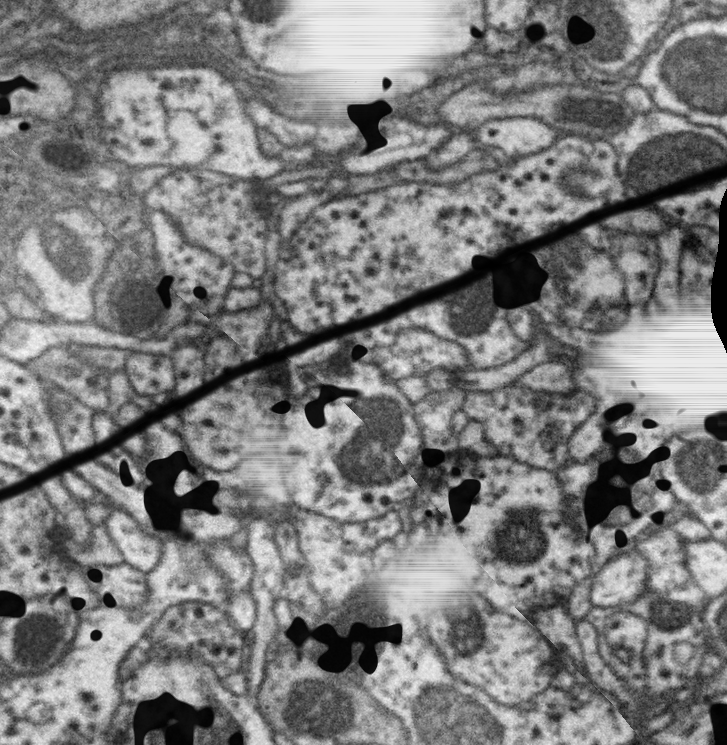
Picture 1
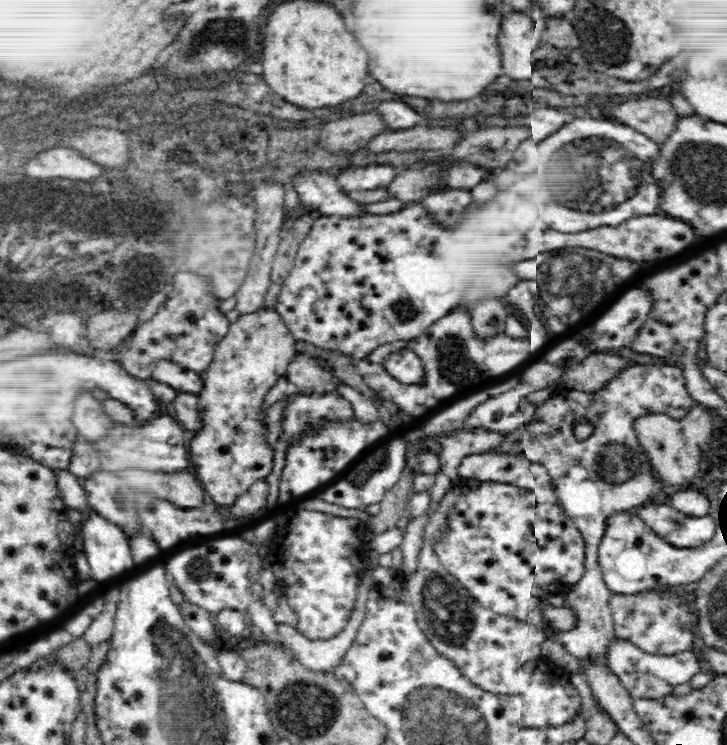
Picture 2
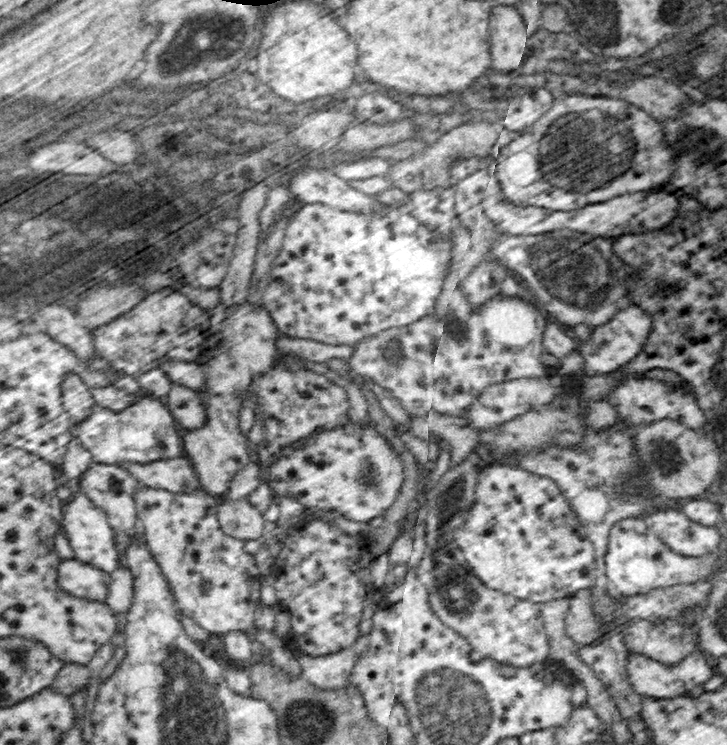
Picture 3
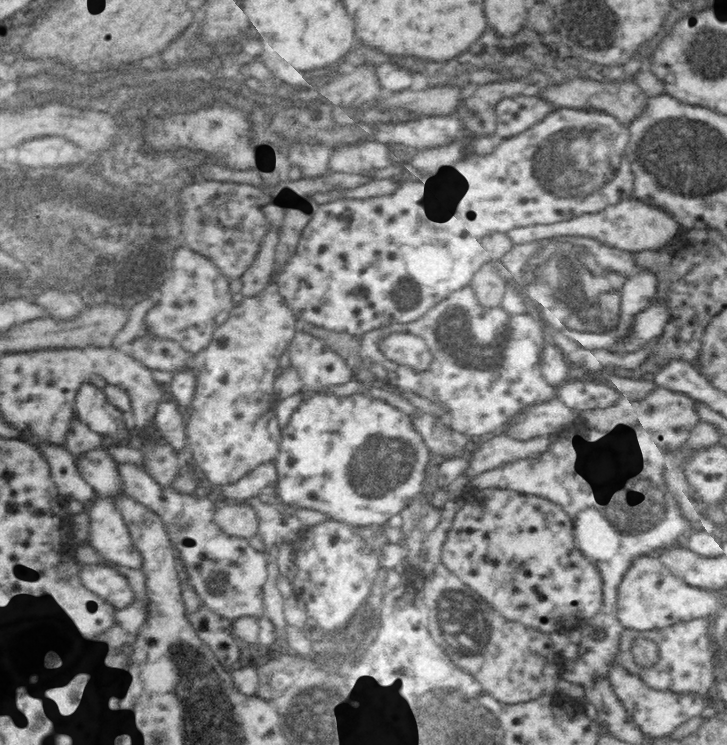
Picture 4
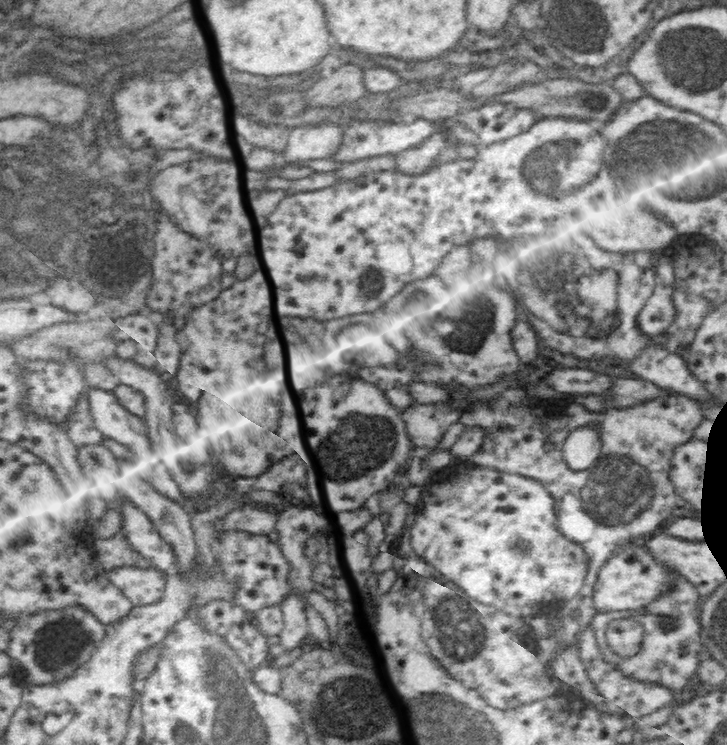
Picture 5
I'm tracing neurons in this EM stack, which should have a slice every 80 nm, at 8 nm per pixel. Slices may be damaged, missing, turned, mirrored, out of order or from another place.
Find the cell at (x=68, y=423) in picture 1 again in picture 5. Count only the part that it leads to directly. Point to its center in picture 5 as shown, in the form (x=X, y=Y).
(x=83, y=433)

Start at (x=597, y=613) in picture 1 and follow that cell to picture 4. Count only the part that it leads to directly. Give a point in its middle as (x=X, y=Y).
(x=684, y=663)

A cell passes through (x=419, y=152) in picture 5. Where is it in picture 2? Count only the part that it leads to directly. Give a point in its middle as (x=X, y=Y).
(x=448, y=207)

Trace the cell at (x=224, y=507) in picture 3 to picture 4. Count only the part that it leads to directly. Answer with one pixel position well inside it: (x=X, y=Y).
(x=243, y=521)

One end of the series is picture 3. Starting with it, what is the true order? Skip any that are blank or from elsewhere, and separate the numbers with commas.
3, 2, 4, 5, 1

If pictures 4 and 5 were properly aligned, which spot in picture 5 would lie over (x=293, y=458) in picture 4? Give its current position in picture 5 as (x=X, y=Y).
(x=291, y=433)

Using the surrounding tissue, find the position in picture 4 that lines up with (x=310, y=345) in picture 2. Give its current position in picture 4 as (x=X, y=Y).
(x=311, y=327)

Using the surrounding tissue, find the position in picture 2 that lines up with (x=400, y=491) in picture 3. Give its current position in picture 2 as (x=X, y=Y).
(x=394, y=474)

